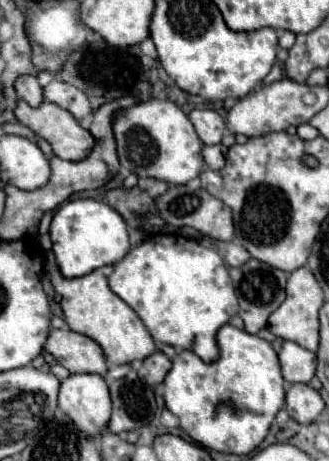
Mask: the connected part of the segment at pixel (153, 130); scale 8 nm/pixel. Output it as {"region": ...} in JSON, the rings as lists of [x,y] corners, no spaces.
{"region":[[[147,99],[121,111],[113,123],[119,161],[137,177],[153,177],[171,185],[185,185],[203,169],[203,155],[189,117],[169,99]]]}

